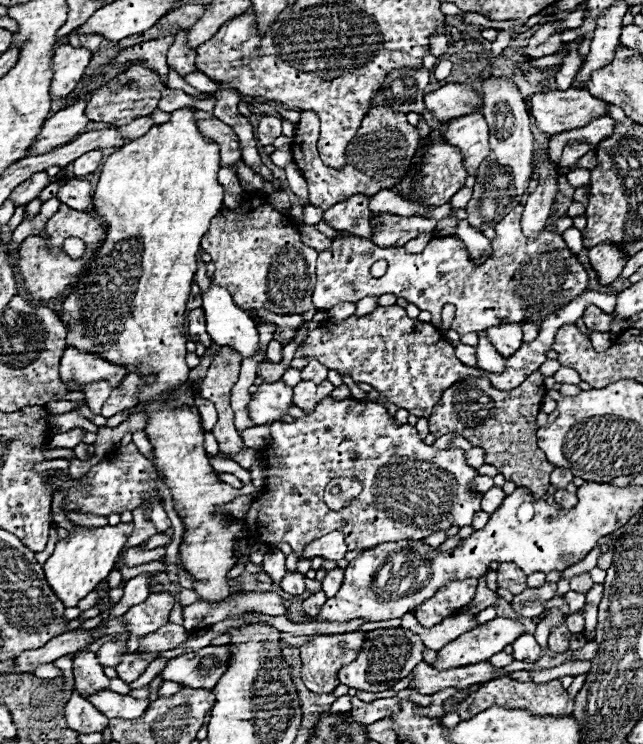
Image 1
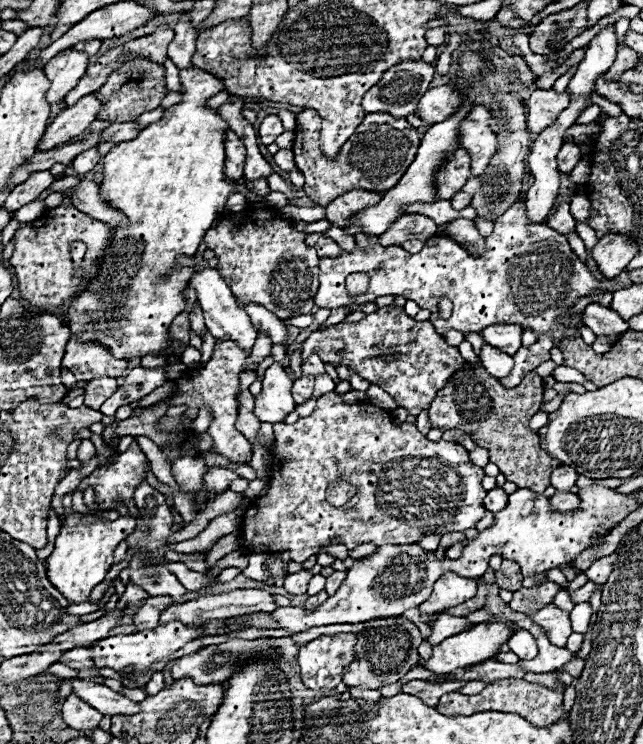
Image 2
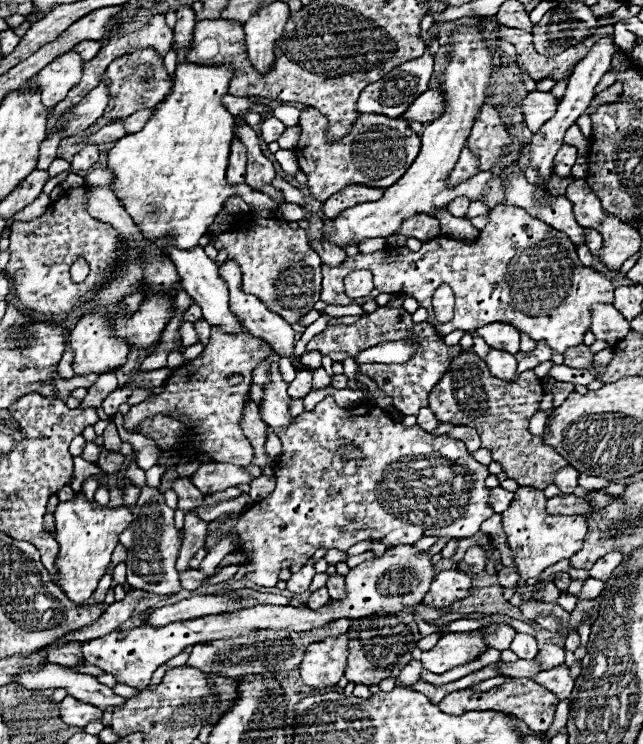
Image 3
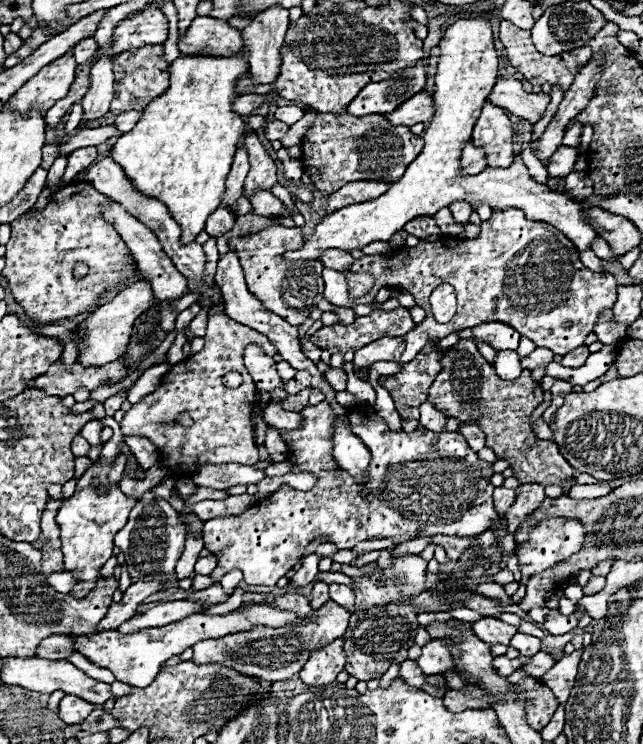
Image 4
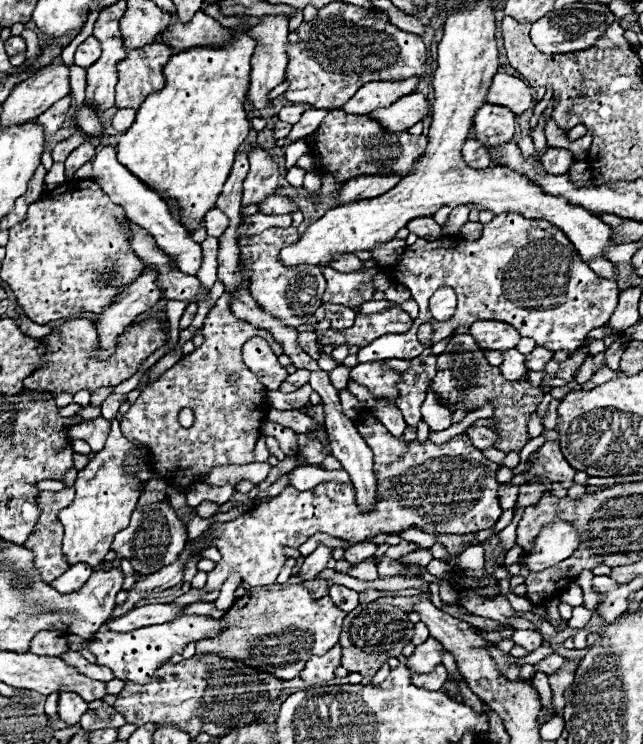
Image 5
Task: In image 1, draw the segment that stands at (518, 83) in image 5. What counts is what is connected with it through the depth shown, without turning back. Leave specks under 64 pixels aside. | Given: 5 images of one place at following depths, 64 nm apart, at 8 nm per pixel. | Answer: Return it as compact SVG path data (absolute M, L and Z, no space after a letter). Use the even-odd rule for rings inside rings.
M576 88L532 94L530 106L536 132L544 134L558 134L572 128L580 128L608 114L606 104L602 100L594 98L586 90Z

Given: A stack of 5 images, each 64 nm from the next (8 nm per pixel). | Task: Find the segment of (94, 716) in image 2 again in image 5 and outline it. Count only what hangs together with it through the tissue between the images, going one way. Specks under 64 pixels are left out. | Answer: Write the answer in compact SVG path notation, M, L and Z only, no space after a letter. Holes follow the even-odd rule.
M60 692L58 694L58 714L60 720L64 720L68 726L74 726L80 722L80 716L88 710L88 704L76 696L76 692Z

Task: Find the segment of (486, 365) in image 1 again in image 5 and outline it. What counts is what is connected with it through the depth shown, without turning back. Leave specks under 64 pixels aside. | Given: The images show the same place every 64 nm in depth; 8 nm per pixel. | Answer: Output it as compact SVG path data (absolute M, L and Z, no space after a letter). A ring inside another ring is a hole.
M512 348L512 352L504 352L504 362L500 364L500 370L508 380L518 380L520 376L526 376L528 368L524 364L524 354L520 354L516 348Z

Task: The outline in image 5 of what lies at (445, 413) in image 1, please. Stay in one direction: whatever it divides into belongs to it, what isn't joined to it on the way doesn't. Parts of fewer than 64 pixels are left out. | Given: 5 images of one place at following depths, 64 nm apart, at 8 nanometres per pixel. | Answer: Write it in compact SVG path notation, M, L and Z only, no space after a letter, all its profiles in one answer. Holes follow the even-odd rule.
M454 334L446 346L446 350L438 356L436 362L436 376L432 378L432 388L440 400L448 400L454 404L452 408L458 410L460 406L468 406L470 410L476 410L484 406L486 402L494 402L494 418L498 420L492 428L500 434L498 442L494 444L502 452L520 452L522 446L528 442L528 420L530 414L536 412L538 404L544 398L544 392L540 388L530 386L526 380L528 376L522 376L520 380L504 380L500 368L490 366L484 352L478 348L478 344L472 340L470 334ZM544 442L538 450L536 460L528 466L528 478L542 476L550 482L560 482L566 488L572 484L576 470L566 462L566 458L560 452L558 442Z

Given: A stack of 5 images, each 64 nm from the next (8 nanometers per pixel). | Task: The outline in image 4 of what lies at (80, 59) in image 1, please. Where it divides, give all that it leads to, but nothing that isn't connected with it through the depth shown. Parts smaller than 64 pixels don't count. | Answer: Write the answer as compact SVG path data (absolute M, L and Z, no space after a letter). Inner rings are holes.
M62 56L44 66L8 100L10 110L18 114L28 114L32 108L46 112L68 94L76 76L76 68L74 56Z

